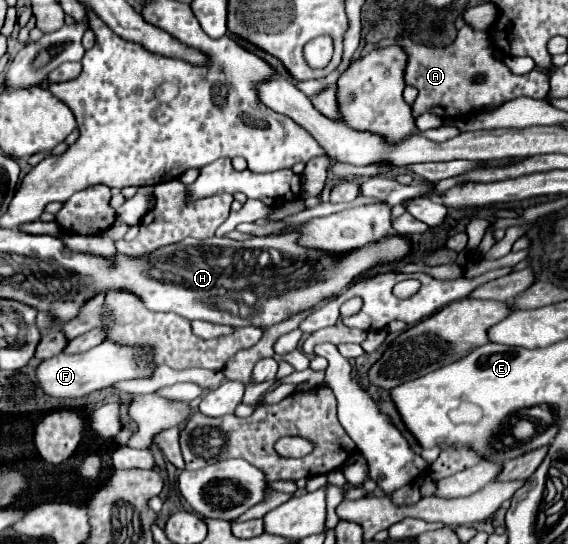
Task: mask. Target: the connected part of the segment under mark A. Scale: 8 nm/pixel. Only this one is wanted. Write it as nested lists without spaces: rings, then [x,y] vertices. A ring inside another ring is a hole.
[[[462,26],[458,30],[458,38],[448,48],[426,48],[408,38],[384,38],[374,44],[374,48],[384,48],[384,44],[400,44],[404,52],[408,52],[408,68],[406,68],[406,84],[418,90],[418,98],[412,106],[412,114],[418,116],[422,112],[432,112],[440,118],[452,120],[466,116],[468,112],[476,112],[482,106],[498,106],[506,100],[514,100],[520,96],[528,98],[544,98],[548,94],[548,74],[534,68],[528,74],[512,74],[504,62],[496,62],[492,56],[492,38],[486,30],[476,30],[472,26]],[[476,74],[484,74],[484,82],[474,84],[472,78]]]

